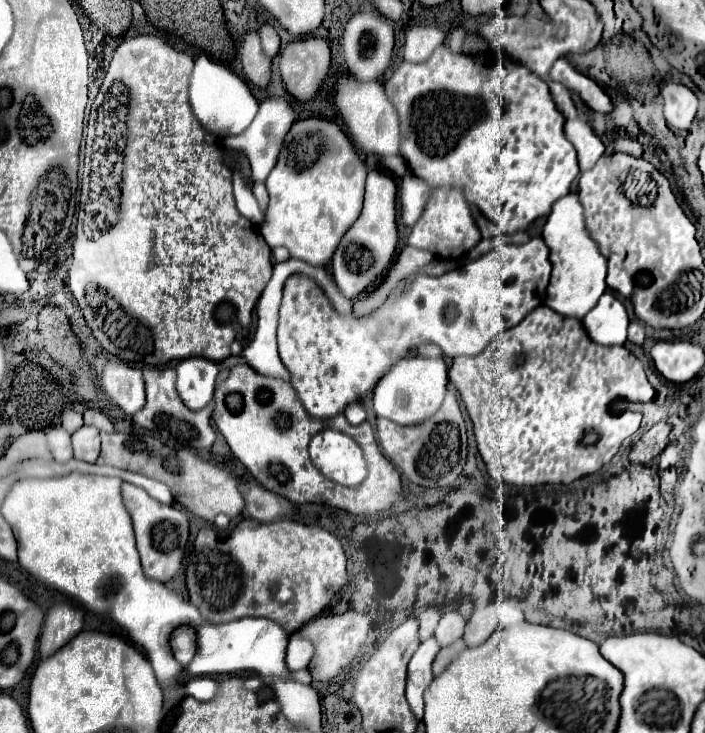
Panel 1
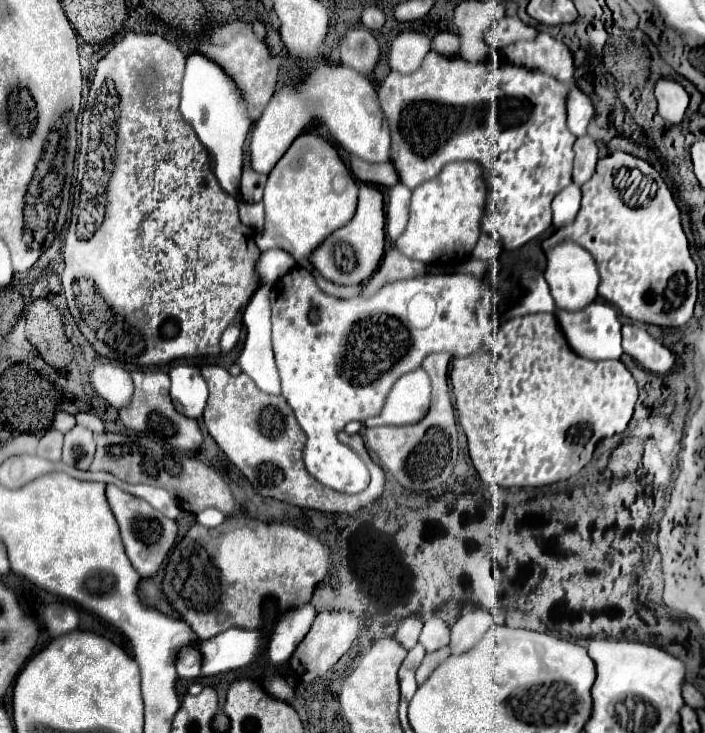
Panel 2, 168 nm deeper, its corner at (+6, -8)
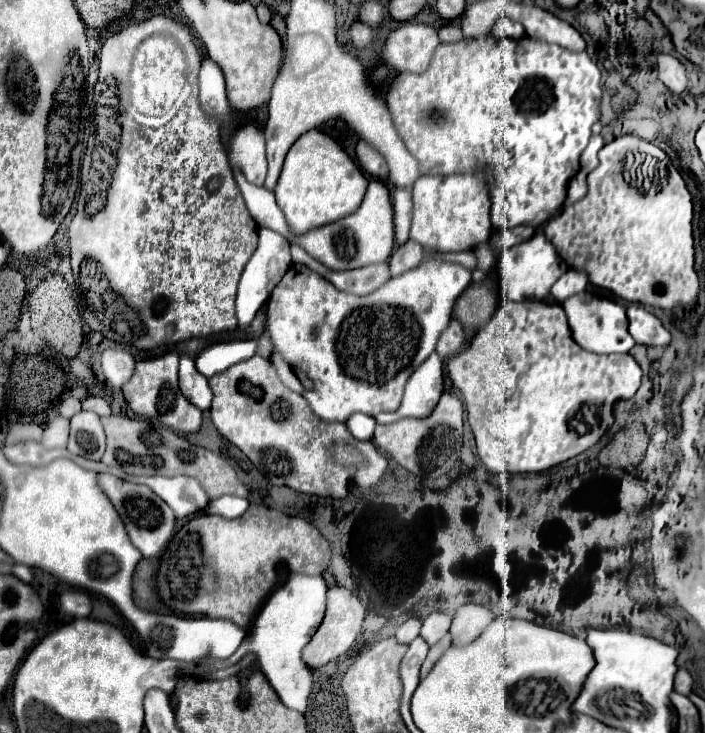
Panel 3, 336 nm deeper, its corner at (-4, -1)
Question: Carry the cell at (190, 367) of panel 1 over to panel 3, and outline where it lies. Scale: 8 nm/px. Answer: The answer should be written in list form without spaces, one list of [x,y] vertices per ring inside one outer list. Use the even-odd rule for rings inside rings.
[[[190,356],[180,358],[180,390],[200,410],[208,410],[212,402],[212,390],[208,378],[202,376]]]

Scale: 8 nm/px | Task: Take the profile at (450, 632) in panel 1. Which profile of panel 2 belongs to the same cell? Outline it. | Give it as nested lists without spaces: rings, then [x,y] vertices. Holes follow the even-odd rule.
[[[432,617],[424,623],[424,629],[422,629],[422,635],[420,635],[420,643],[424,645],[424,649],[428,653],[440,649],[440,647],[446,647],[450,641],[450,627],[438,619],[438,617]]]

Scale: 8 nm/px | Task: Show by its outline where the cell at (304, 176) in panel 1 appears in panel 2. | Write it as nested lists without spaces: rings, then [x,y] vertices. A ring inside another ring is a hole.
[[[302,133],[270,171],[264,187],[266,223],[256,235],[256,245],[262,249],[284,249],[296,261],[304,261],[316,251],[322,241],[336,229],[344,227],[356,211],[358,185],[336,147],[324,137]]]

